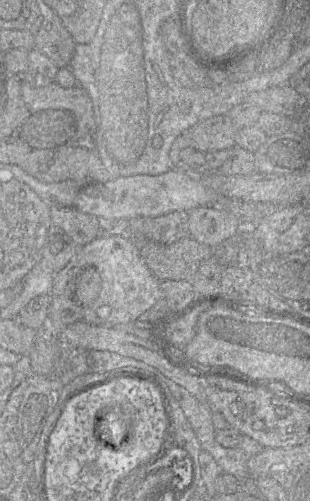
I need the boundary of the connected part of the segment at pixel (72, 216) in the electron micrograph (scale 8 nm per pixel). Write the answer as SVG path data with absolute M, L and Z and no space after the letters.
M50 206L49 210L51 222L63 229L78 246L84 246L99 237L96 216L70 207Z

